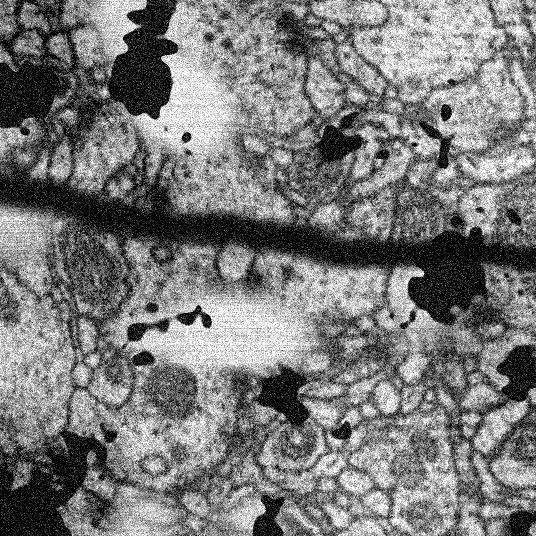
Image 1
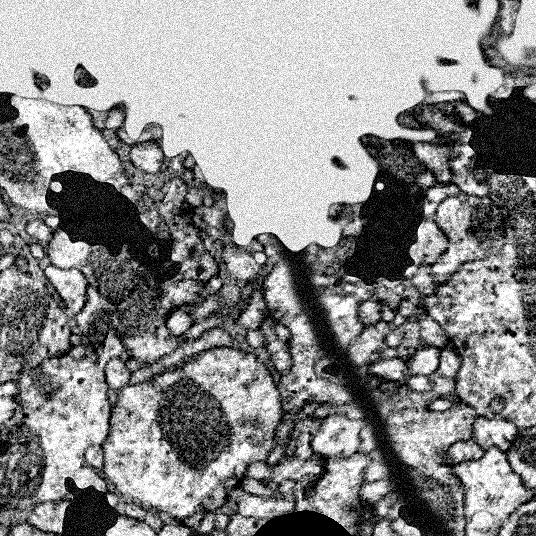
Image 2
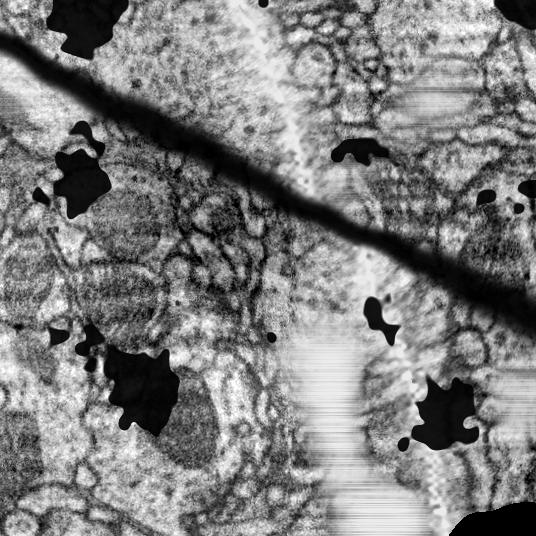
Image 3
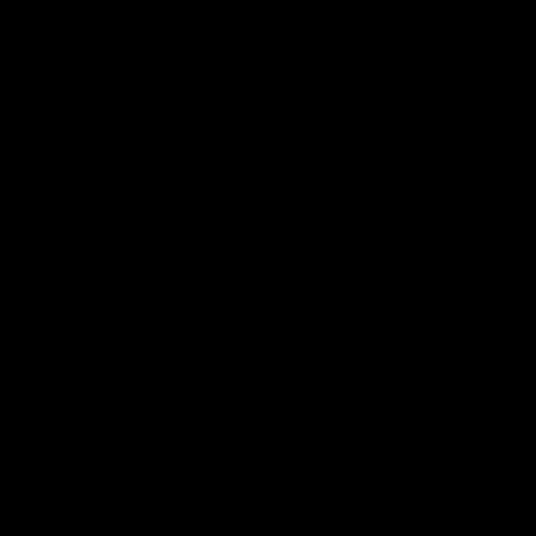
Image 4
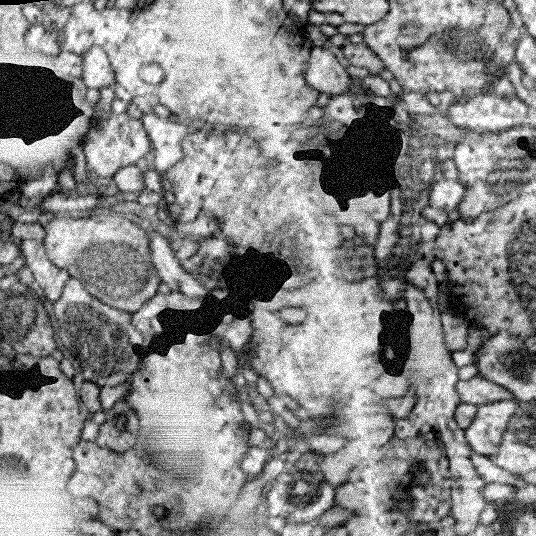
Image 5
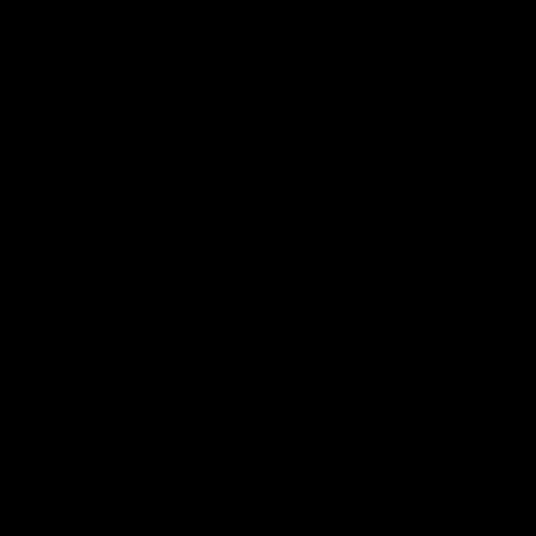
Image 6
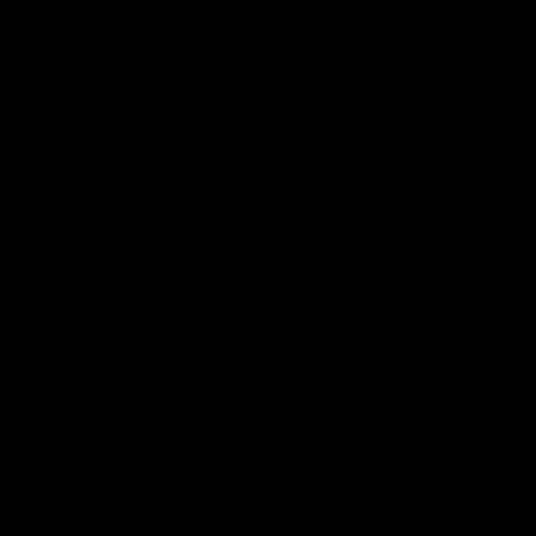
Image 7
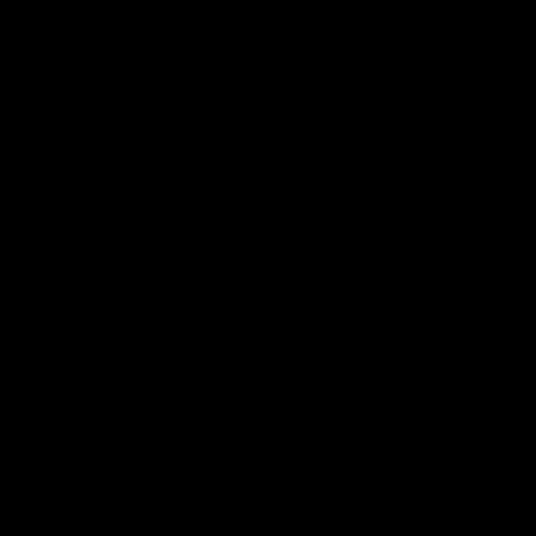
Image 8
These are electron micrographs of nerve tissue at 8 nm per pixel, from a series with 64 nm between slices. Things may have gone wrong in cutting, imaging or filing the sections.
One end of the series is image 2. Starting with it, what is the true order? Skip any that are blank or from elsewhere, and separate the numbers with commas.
2, 3, 5, 1

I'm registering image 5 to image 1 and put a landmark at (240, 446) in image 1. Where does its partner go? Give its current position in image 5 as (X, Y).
(244, 496)

